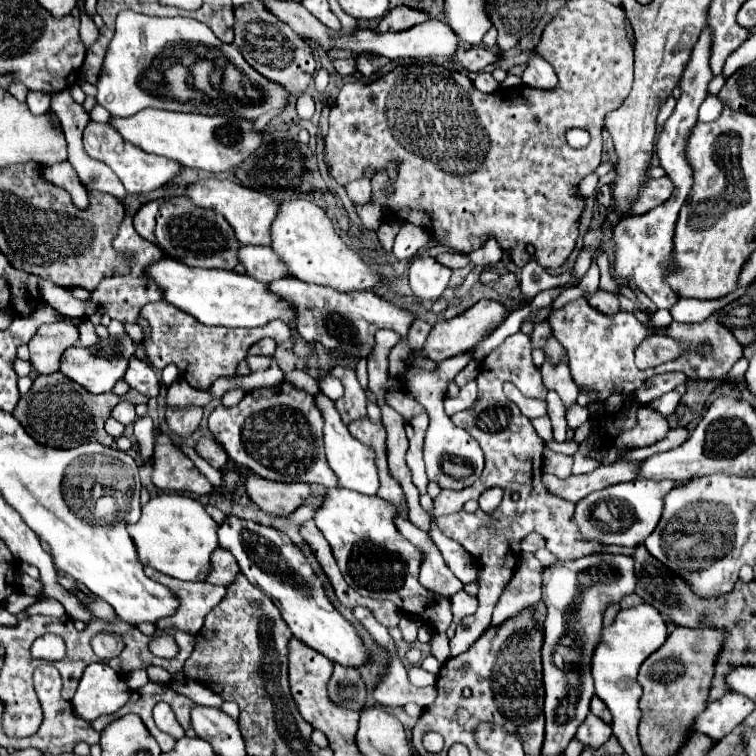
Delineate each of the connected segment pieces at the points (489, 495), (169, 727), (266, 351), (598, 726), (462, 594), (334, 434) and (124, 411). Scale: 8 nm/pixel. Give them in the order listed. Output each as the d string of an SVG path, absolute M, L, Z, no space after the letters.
M499 486L490 487L490 489L486 489L482 495L480 495L480 499L478 499L478 503L480 503L480 509L484 511L484 513L492 513L500 504L503 498L504 490Z
M158 703L158 705L154 707L154 721L156 721L156 725L158 725L164 733L172 735L174 739L184 737L184 729L178 725L172 709L170 709L166 703Z
M262 339L250 347L248 355L274 355L274 349L276 349L274 339Z
M592 713L586 717L586 721L578 727L576 731L576 739L590 749L598 749L600 745L604 745L604 741L612 735L610 725L606 725L602 719L594 717Z
M458 591L454 595L454 599L452 599L452 623L450 623L448 631L446 631L448 639L454 637L454 629L460 623L460 619L466 617L466 615L472 615L476 607L478 607L476 605L476 597L470 597L466 591Z
M318 393L316 395L318 407L324 413L324 447L326 447L326 457L328 465L336 473L340 487L364 493L364 495L376 495L380 481L378 481L378 471L376 471L376 461L374 461L374 451L366 445L362 445L358 439L354 439L348 431L348 427L342 423L338 409L334 407L334 401L328 399L326 395Z
M128 401L118 403L118 405L114 407L114 411L112 411L112 417L114 417L116 421L120 421L122 425L130 425L130 423L134 423L134 421L136 421L134 405L132 405L132 403L128 403Z

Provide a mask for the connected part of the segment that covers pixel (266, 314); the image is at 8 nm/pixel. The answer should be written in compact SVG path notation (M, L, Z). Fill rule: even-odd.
M162 257L160 261L148 265L146 277L154 281L162 291L164 299L188 315L196 317L204 325L222 325L222 327L264 327L270 321L278 319L290 329L296 329L296 309L288 301L282 301L268 285L258 283L248 275L222 269L190 269L180 261Z

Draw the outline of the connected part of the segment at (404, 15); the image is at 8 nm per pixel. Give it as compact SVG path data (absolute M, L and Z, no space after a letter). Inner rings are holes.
M396 7L388 15L384 15L384 19L378 23L378 27L374 31L378 31L378 33L404 31L404 29L410 29L412 25L418 25L428 19L430 19L428 13L422 13L422 11L416 11L410 7Z

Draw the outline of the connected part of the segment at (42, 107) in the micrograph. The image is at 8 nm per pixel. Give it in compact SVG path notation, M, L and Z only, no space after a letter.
M28 91L26 103L34 115L42 115L50 109L50 95L46 95L42 91Z

